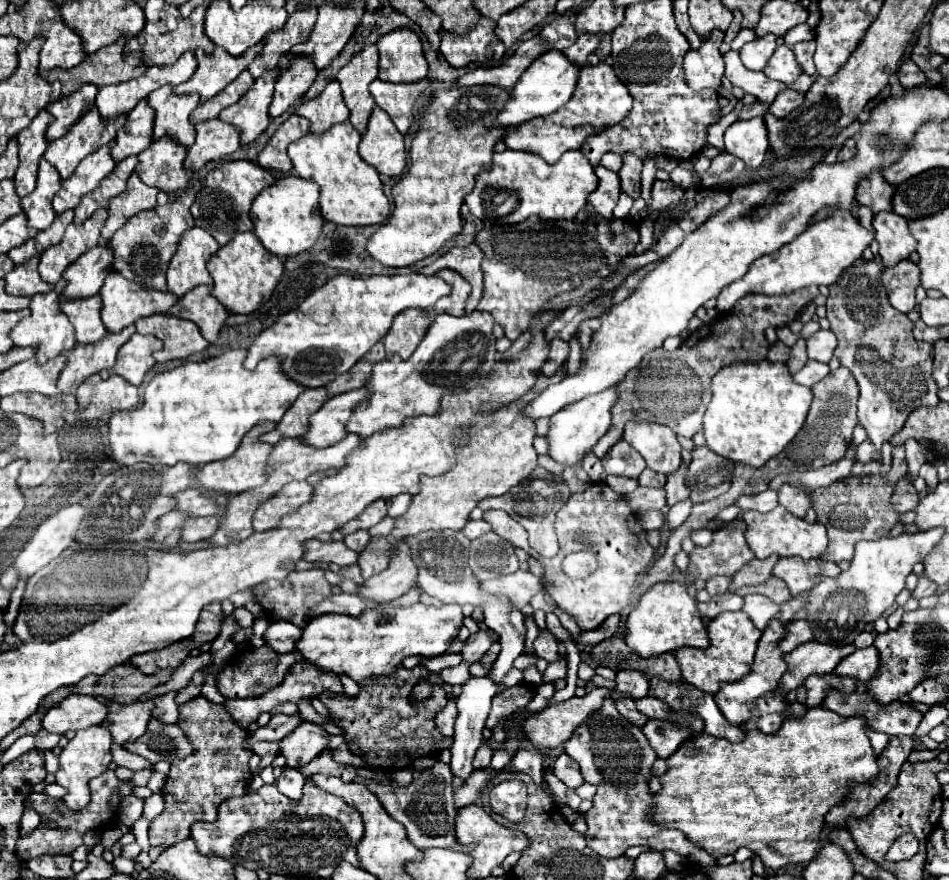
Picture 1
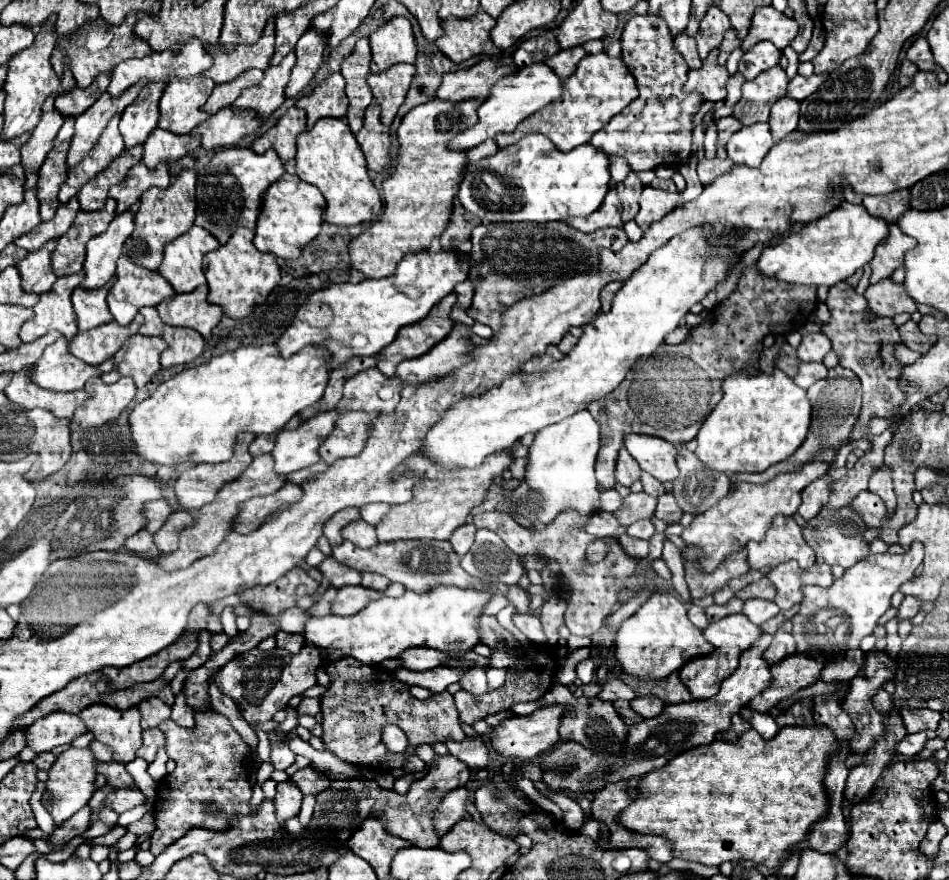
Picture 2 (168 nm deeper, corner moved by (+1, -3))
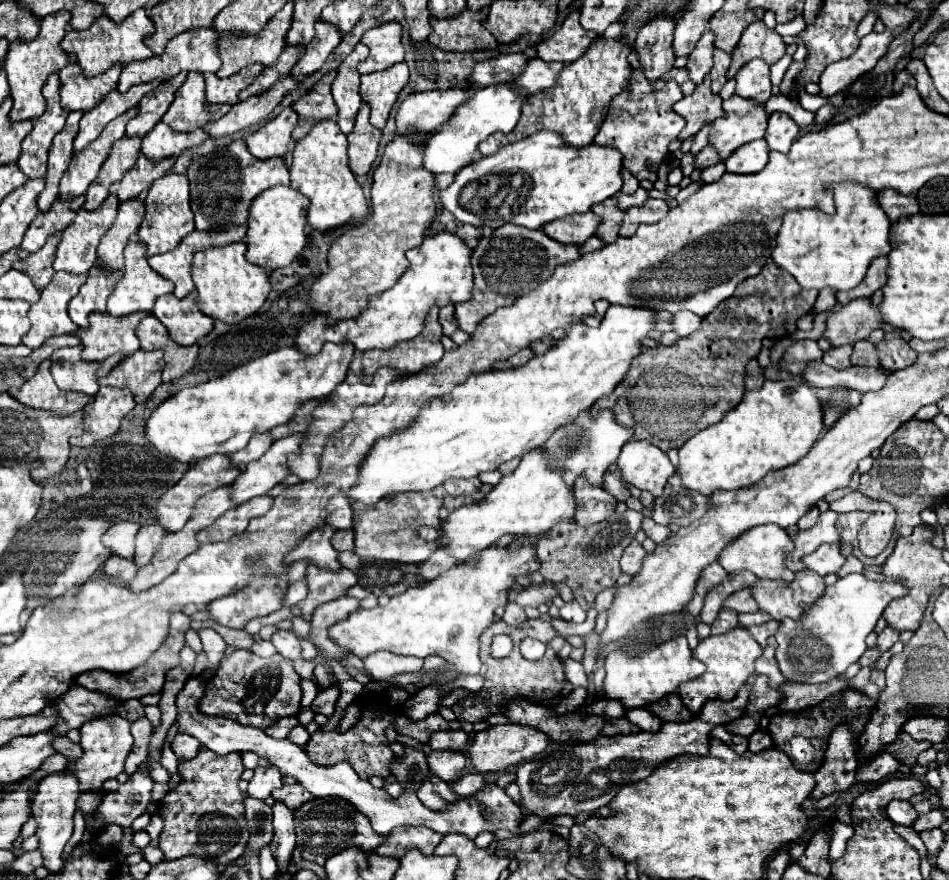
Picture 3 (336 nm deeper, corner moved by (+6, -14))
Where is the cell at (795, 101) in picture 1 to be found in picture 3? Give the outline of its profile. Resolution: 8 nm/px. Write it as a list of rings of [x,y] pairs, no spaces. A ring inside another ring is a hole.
[[[774,112],[768,120],[768,130],[766,130],[766,142],[770,150],[776,152],[788,152],[790,144],[798,138],[800,130],[796,126],[796,122],[782,112]]]

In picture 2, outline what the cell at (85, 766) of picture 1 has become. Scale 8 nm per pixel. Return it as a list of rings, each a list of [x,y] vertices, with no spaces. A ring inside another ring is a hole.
[[[69,747],[63,755],[57,757],[57,761],[53,763],[53,767],[49,769],[49,779],[45,783],[47,793],[51,795],[51,799],[47,801],[47,811],[51,813],[55,825],[63,825],[73,813],[77,813],[81,807],[85,807],[93,795],[93,781],[95,781],[95,765],[93,765],[95,757],[91,753],[91,749],[75,749]]]

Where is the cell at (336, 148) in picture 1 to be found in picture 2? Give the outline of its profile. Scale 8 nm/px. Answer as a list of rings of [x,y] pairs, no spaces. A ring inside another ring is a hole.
[[[325,117],[313,129],[297,137],[297,175],[301,181],[315,185],[325,201],[325,221],[333,225],[359,225],[375,221],[381,213],[381,197],[367,175],[363,153],[351,133],[347,121]]]

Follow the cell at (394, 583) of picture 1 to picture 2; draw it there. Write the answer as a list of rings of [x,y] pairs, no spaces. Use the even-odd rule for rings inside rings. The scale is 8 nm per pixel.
[[[341,587],[333,605],[331,605],[331,613],[339,613],[339,615],[347,615],[347,613],[359,613],[369,601],[383,597],[383,593],[367,589],[367,587]]]

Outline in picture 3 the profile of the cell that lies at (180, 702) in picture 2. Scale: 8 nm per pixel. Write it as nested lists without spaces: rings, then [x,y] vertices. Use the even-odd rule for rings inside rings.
[[[178,732],[178,734],[174,736],[174,740],[172,740],[172,750],[174,750],[174,754],[176,754],[180,760],[186,760],[186,758],[196,756],[198,748],[200,748],[200,742],[198,742],[196,738],[184,734],[184,732]]]

